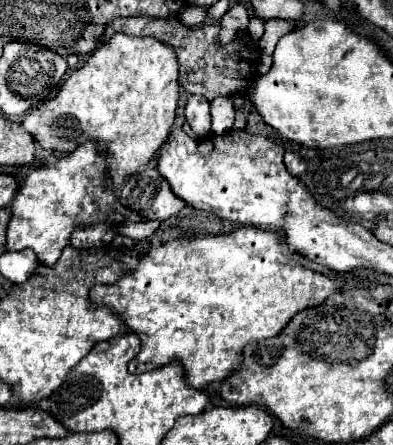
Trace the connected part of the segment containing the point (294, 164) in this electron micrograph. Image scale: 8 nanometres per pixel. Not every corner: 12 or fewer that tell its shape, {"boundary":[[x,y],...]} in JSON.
{"boundary":[[285,152],[285,168],[299,176],[305,162],[295,152]]}

